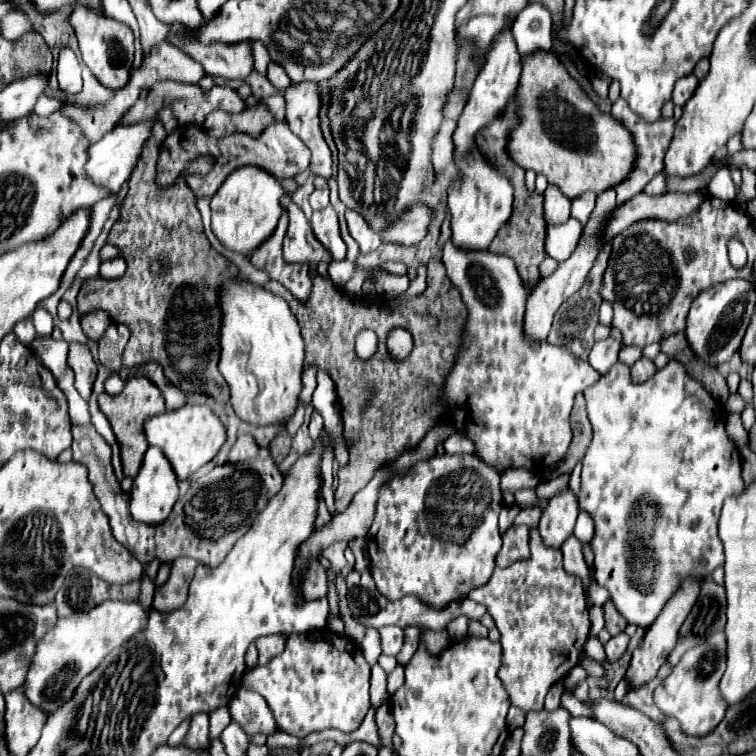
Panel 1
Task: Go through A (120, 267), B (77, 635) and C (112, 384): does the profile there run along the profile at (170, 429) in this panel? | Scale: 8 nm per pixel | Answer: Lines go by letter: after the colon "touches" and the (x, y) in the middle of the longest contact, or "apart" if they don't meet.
A: apart
B: apart
C: apart

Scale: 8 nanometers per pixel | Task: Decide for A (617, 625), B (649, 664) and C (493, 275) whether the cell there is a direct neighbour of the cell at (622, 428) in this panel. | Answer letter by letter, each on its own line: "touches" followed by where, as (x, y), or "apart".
A: touches (618, 611)
B: touches (672, 595)
C: touches (590, 385)

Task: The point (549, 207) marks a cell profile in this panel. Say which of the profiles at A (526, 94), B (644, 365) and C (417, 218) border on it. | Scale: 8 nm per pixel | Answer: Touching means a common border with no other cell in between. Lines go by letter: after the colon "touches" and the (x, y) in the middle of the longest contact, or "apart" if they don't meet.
A: touches (559, 191)
B: apart
C: apart

